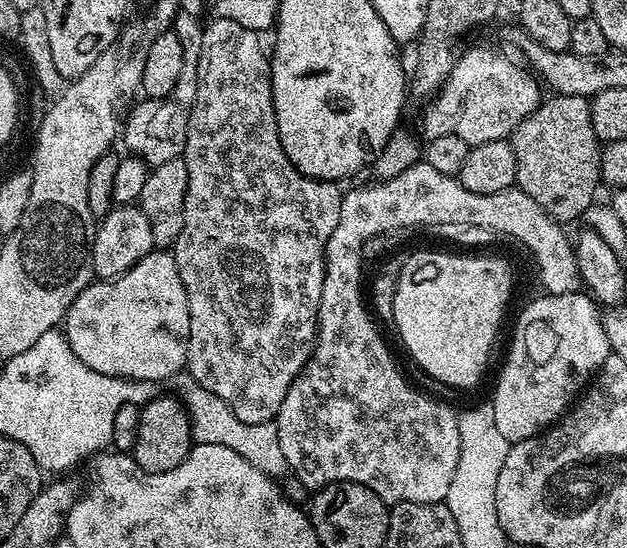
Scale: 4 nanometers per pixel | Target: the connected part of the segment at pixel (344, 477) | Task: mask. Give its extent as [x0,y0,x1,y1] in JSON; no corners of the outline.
[274,163,581,507]

